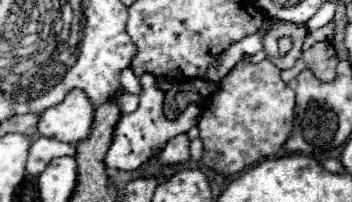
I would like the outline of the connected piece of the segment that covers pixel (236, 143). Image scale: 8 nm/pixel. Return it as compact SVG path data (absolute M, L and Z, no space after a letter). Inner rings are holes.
M239 61L231 69L231 73L221 79L219 91L211 95L201 113L199 131L203 141L203 163L221 175L241 173L245 167L261 159L273 157L285 145L293 127L293 119L295 119L295 93L289 89L285 81L281 81L281 69L277 69L271 61L261 61L257 65Z

